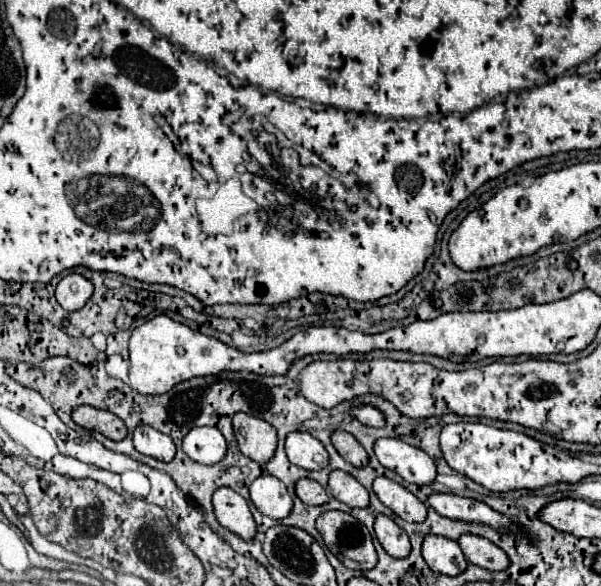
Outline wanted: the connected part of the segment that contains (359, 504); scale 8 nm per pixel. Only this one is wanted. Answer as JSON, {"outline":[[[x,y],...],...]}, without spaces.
{"outline":[[[332,470],[328,480],[330,492],[340,502],[352,506],[352,508],[366,508],[368,506],[368,492],[366,488],[344,470]]]}

